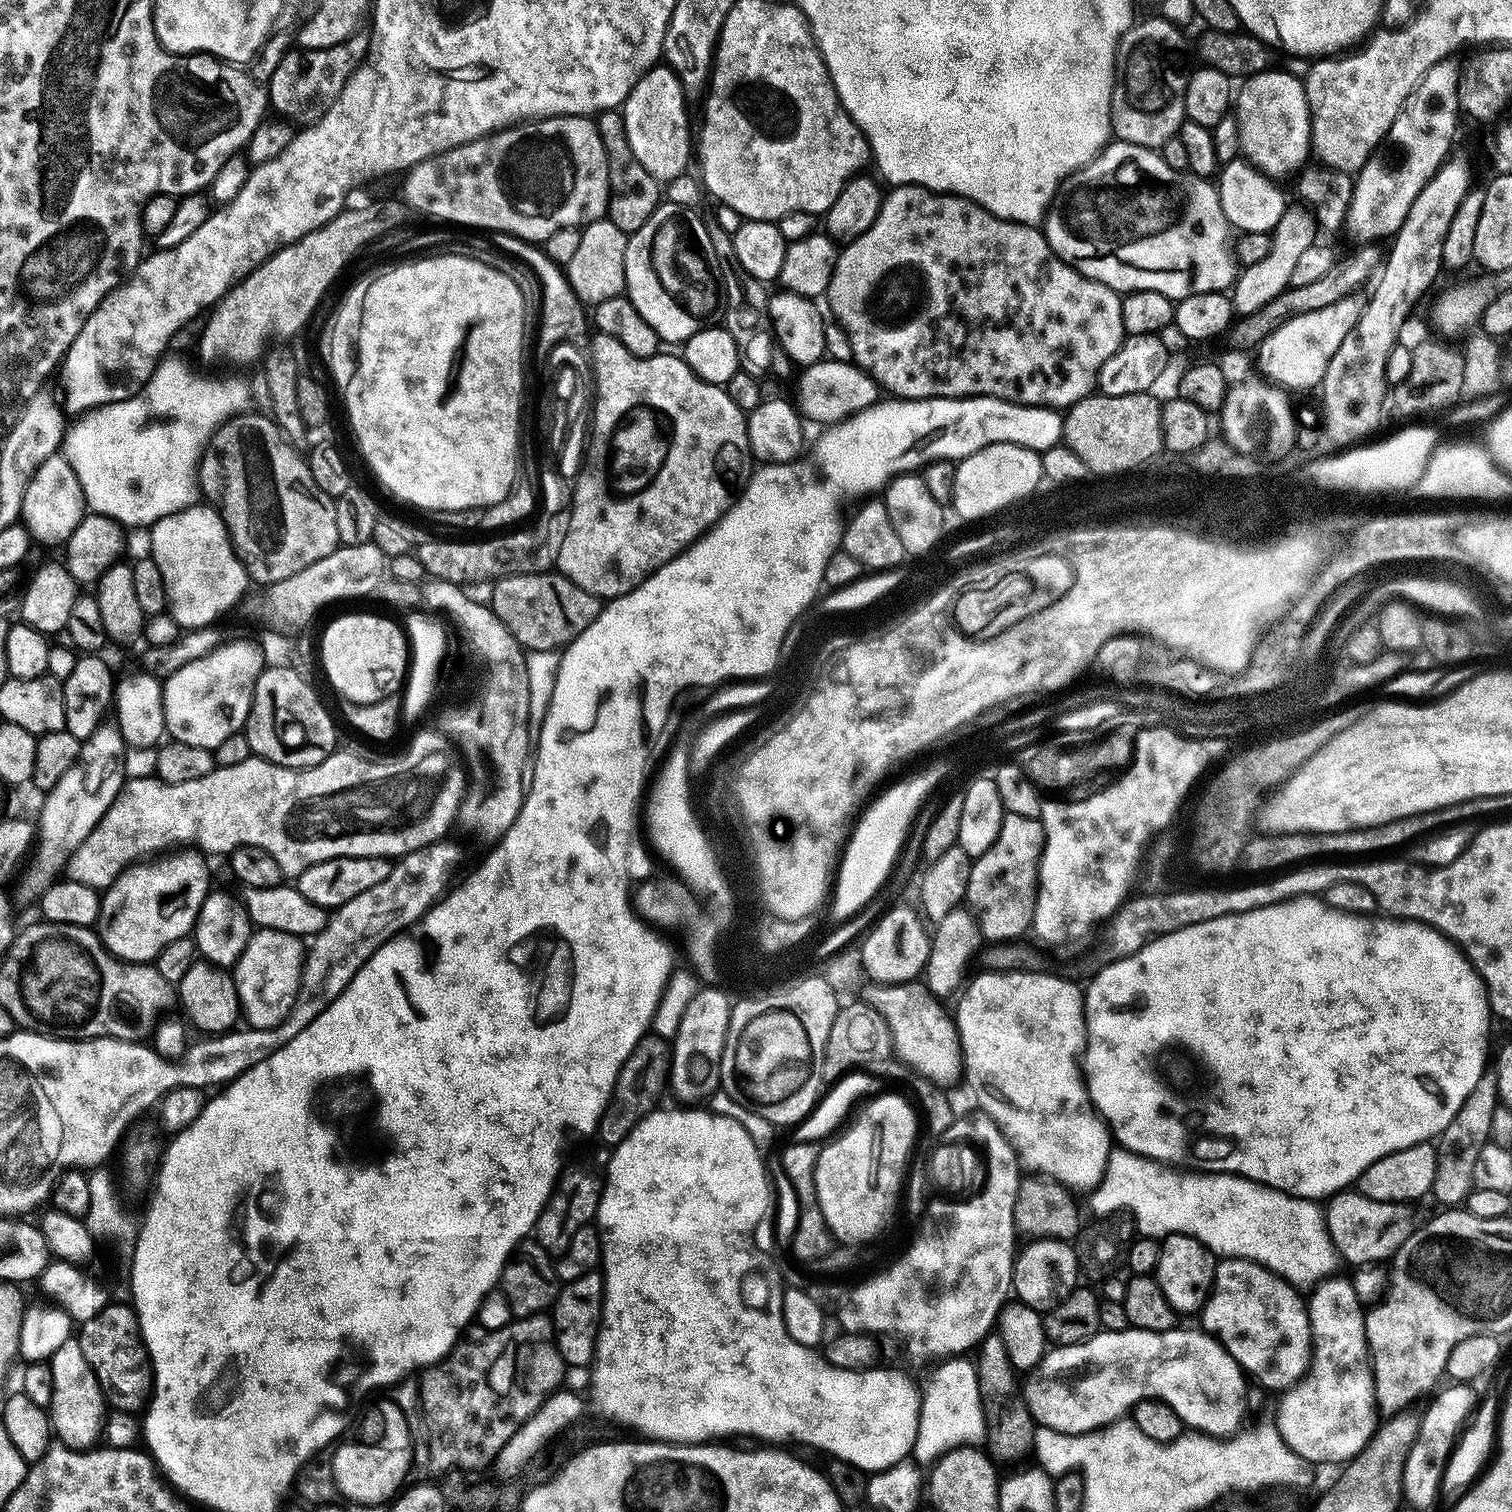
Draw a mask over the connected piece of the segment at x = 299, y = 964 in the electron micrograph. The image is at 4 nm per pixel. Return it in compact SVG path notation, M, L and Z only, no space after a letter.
M256 928L234 965L243 1019L253 1028L274 1028L283 1023L301 995L305 971L306 944L301 937L274 928Z

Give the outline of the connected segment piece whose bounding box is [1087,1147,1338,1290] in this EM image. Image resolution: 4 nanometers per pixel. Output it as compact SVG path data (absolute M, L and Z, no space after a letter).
M1117 1147L1108 1156L1108 1165L1104 1171L1104 1177L1101 1178L1099 1186L1091 1189L1090 1195L1087 1197L1088 1204L1092 1207L1092 1212L1096 1218L1104 1218L1115 1208L1125 1208L1126 1211L1132 1212L1132 1216L1136 1219L1136 1224L1140 1227L1139 1235L1144 1238L1163 1238L1173 1236L1175 1232L1178 1234L1186 1234L1198 1238L1198 1242L1202 1242L1217 1257L1231 1258L1240 1256L1244 1260L1253 1260L1258 1262L1262 1267L1270 1269L1274 1274L1278 1274L1289 1284L1300 1290L1308 1290L1313 1286L1326 1281L1333 1275L1332 1272L1336 1268L1336 1260L1338 1261L1338 1249L1336 1243L1332 1241L1332 1235L1328 1233L1328 1222L1326 1212L1323 1207L1315 1200L1303 1200L1301 1196L1291 1196L1285 1192L1280 1192L1276 1188L1267 1188L1264 1184L1259 1184L1253 1180L1248 1180L1245 1176L1233 1176L1230 1172L1209 1172L1207 1170L1192 1170L1196 1172L1179 1172L1181 1169L1176 1166L1169 1166L1167 1163L1158 1159L1152 1159L1149 1156L1140 1156L1135 1151L1129 1151L1127 1148Z

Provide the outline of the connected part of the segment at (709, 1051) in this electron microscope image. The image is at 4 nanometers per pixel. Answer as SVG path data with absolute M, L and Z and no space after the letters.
M701 987L694 994L686 1014L671 1041L672 1070L670 1092L680 1100L707 1101L720 1088L720 1063L728 1033L728 1019L732 1016L730 1000L716 987Z

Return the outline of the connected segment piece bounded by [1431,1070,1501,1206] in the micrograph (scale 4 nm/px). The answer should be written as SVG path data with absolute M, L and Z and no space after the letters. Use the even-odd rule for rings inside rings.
M1486 1070L1482 1078L1478 1078L1478 1086L1474 1086L1474 1090L1466 1094L1466 1102L1462 1102L1450 1126L1446 1126L1446 1130L1435 1141L1436 1173L1431 1195L1436 1196L1440 1206L1460 1206L1467 1201L1468 1194L1474 1187L1474 1166L1480 1158L1480 1151L1489 1143L1490 1121L1494 1119L1494 1110L1499 1107L1501 1103L1495 1071Z

